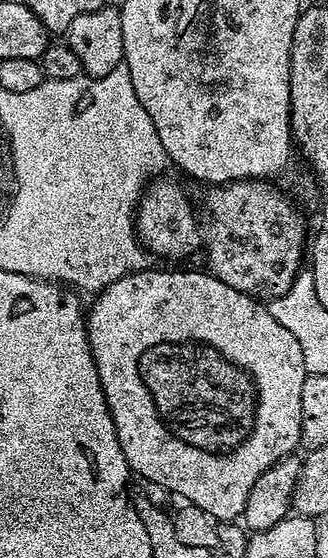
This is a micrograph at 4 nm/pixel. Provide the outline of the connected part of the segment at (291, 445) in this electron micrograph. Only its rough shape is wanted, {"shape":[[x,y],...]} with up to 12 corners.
{"shape":[[201,271],[89,344],[134,476],[218,521],[301,443],[303,349]]}

